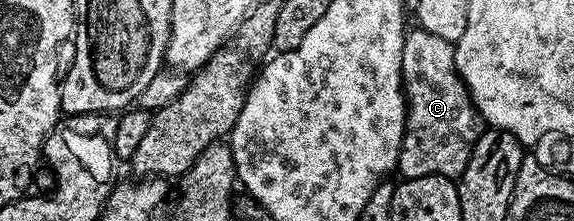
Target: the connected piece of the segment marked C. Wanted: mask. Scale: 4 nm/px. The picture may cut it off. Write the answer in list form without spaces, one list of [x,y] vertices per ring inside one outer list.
[[[418,26],[412,27],[405,38],[403,47],[403,91],[407,97],[407,121],[401,138],[398,175],[403,180],[422,176],[450,176],[458,178],[467,168],[473,154],[473,146],[485,130],[485,121],[471,101],[459,71],[455,69],[455,45],[437,34]]]

